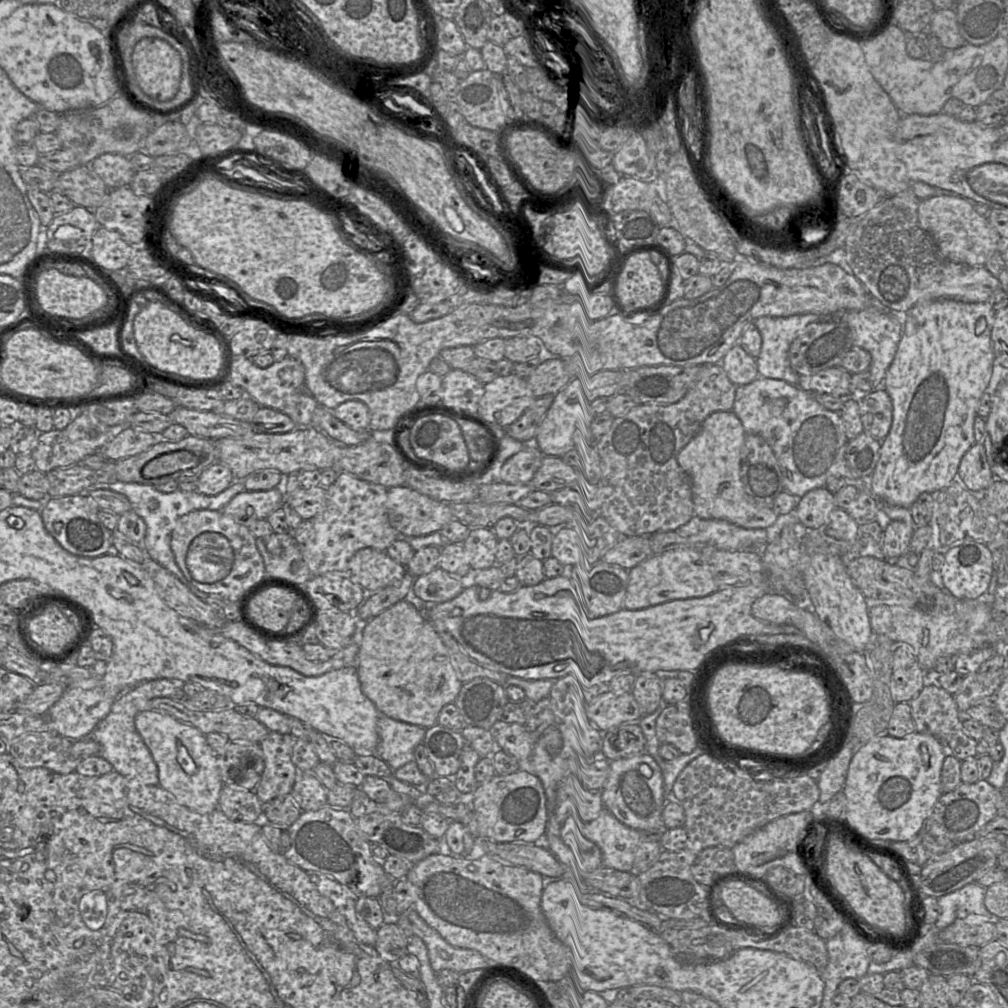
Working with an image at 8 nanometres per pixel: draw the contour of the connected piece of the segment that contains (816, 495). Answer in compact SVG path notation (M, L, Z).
M822 487L802 496L793 514L803 527L822 529L834 509L836 509L834 494L826 487Z

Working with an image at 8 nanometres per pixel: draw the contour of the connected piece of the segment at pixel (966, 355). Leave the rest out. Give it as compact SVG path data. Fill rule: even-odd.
M942 298L933 301L920 302L909 309L903 316L903 330L898 343L895 357L889 366L882 388L888 393L893 406L893 420L890 431L881 442L880 459L874 473L868 479L869 491L881 502L890 505L910 507L924 492L939 491L957 480L958 468L964 454L973 446L975 441L974 422L984 391L990 383L995 356L991 343L991 331L995 321L996 311L988 302L968 303L952 298Z

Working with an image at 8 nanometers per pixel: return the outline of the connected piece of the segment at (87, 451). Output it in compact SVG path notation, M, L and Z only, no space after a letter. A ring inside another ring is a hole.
M80 413L64 429L54 429L49 432L40 432L31 456L36 463L36 469L49 472L57 467L68 467L78 464L87 456L100 453L103 446L120 430L130 425L116 425L110 427L96 418L92 413Z

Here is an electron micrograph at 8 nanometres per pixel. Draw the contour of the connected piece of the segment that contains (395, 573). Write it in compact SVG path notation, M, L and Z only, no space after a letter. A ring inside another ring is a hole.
M374 548L358 550L348 561L346 569L346 574L369 593L401 580L407 572L406 566Z

